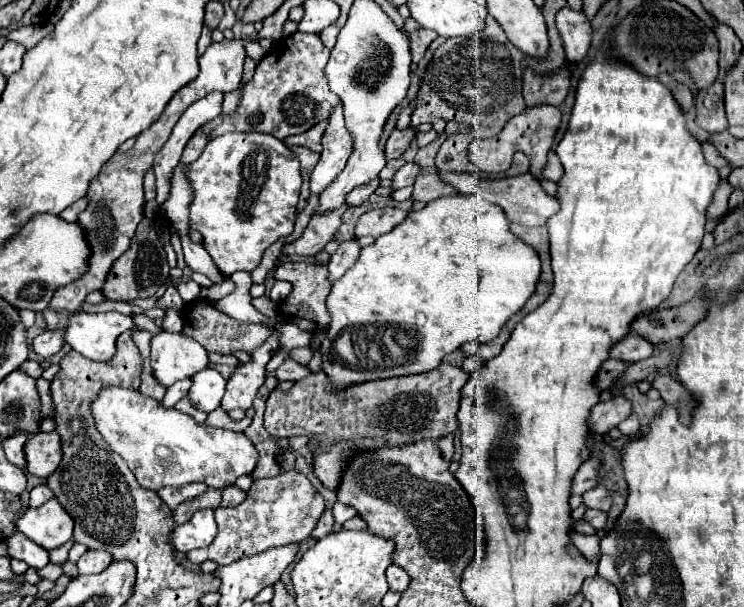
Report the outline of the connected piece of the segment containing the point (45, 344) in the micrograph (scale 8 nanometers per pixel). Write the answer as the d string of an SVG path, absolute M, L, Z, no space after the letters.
M61 328L45 330L33 340L33 350L43 358L49 358L49 356L57 354L63 346L65 346L65 340L63 340L63 330Z

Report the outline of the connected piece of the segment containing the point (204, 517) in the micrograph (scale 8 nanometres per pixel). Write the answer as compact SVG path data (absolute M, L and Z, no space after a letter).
M199 510L187 524L177 526L171 532L169 542L177 552L189 552L195 548L207 548L215 540L215 534L217 524L213 520L213 510Z

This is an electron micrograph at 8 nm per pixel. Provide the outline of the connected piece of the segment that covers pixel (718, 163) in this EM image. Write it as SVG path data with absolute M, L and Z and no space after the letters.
M701 142L701 146L703 146L703 156L705 156L707 164L711 164L713 168L723 168L723 166L727 166L725 158L721 158L719 150L717 150L711 142Z

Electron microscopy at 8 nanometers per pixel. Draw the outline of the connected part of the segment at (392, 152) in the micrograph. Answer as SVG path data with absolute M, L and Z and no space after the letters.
M413 126L405 128L405 130L399 130L399 128L393 128L393 132L389 134L387 142L385 142L385 158L387 160L393 160L393 158L399 158L411 144L411 140L415 138L417 130Z

